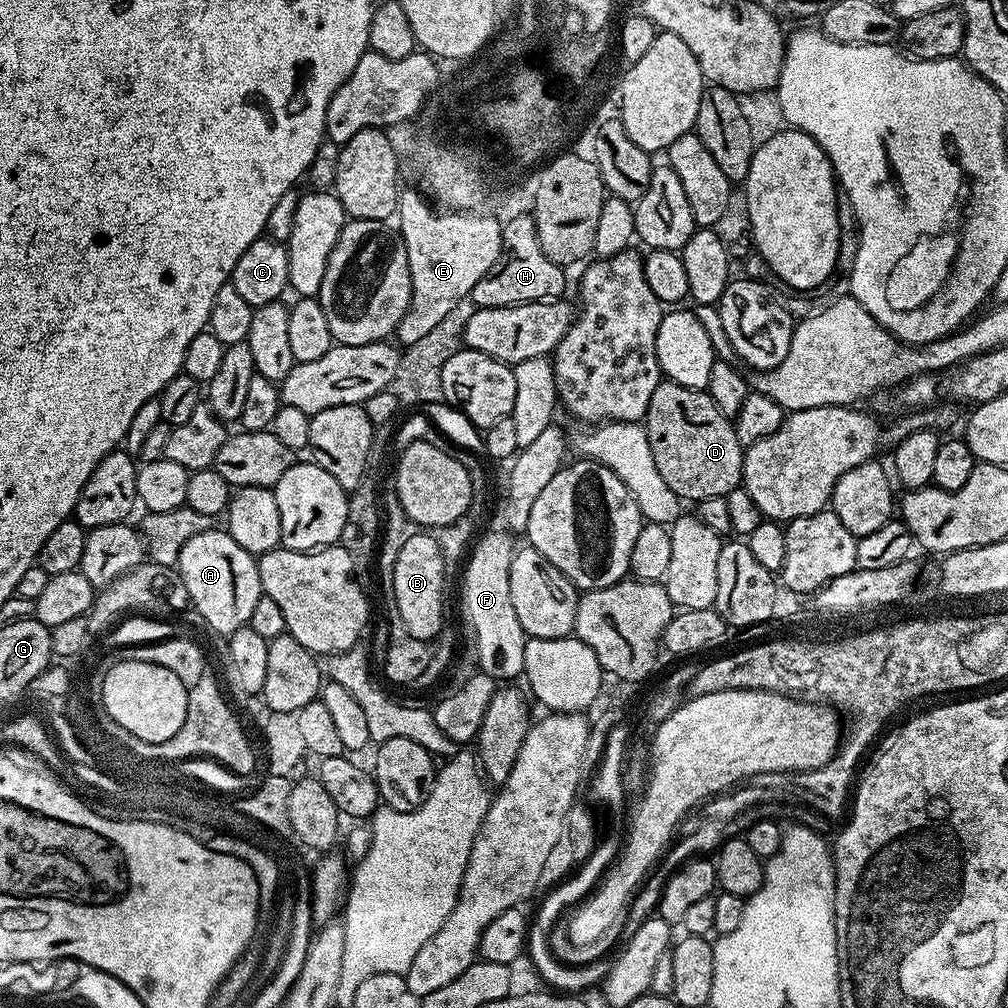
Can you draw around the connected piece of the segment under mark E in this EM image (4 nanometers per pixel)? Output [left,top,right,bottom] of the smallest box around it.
[394,190,502,346]

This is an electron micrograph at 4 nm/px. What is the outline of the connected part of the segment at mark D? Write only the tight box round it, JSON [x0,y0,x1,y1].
[642,379,745,502]

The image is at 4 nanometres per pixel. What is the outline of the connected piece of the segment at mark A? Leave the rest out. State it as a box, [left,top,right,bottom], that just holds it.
[178,530,262,638]

